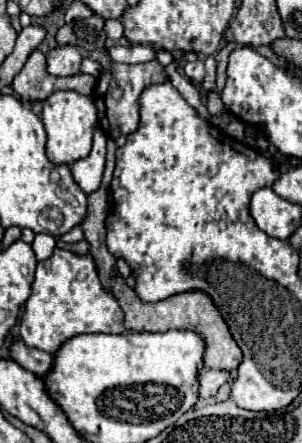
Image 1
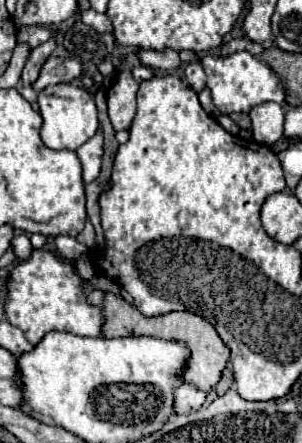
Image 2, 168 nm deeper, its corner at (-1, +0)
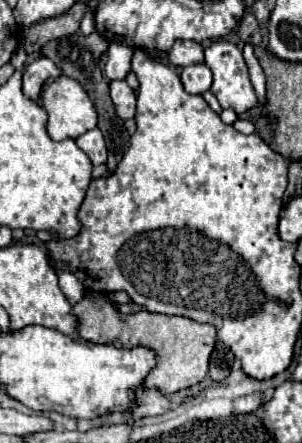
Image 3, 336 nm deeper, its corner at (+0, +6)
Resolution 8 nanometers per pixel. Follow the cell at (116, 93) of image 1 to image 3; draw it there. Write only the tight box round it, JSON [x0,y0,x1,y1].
[110,80,136,120]

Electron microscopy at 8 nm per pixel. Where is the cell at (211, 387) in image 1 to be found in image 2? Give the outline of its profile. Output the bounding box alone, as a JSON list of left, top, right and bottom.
[175,382,207,414]

